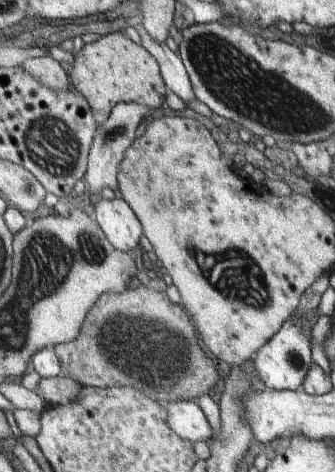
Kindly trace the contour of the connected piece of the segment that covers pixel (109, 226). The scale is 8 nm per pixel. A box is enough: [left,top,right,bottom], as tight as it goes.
[95,197,144,252]

